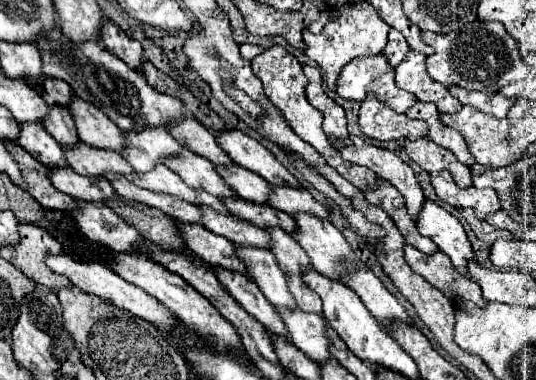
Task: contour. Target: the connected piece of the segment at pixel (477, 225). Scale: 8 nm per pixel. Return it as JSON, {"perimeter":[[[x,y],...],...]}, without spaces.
{"perimeter":[[[463,208],[461,210],[461,214],[463,214],[463,218],[467,220],[467,224],[471,226],[471,230],[475,232],[475,236],[479,238],[479,240],[483,240],[485,244],[493,244],[495,240],[499,240],[499,238],[507,238],[507,240],[511,240],[513,238],[513,234],[511,232],[507,232],[507,230],[499,230],[499,228],[493,228],[493,226],[489,226],[485,220],[479,220],[477,216],[475,216],[475,212],[473,212],[473,208]]]}

